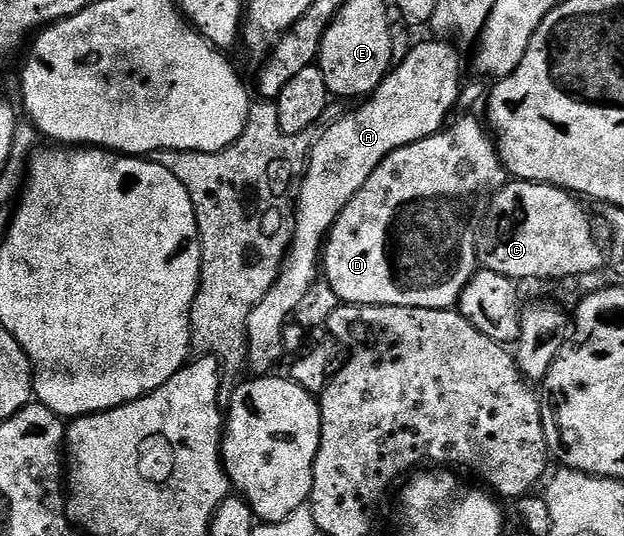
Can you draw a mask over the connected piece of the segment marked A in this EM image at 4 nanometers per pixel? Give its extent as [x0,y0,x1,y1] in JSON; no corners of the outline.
[246,38,461,377]

